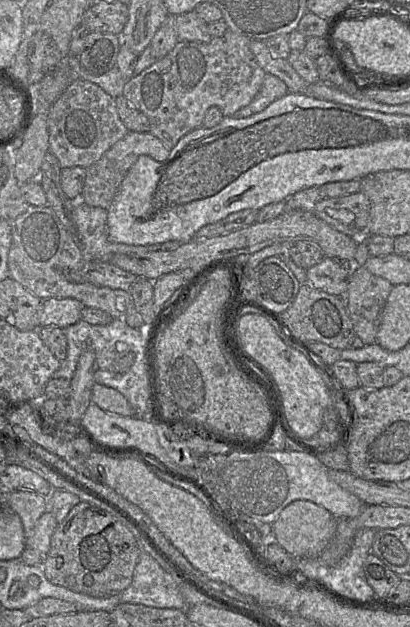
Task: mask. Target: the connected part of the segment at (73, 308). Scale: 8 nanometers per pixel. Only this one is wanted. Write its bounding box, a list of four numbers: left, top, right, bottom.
[40,298,83,329]

